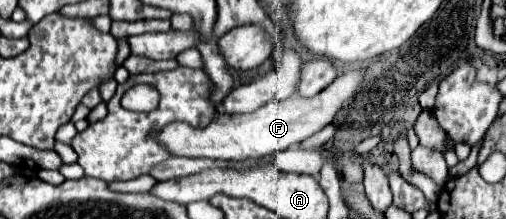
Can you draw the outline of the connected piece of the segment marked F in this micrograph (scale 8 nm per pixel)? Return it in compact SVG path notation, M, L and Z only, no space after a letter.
M363 69L345 71L327 89L323 89L311 99L291 95L285 101L269 101L267 105L247 115L215 115L211 125L203 129L195 129L187 123L171 123L159 129L159 133L151 133L151 137L155 137L155 141L159 141L173 157L245 161L245 159L257 159L271 153L279 153L279 151L297 147L303 139L315 135L325 125L329 125L335 113L343 107L343 103L357 93L363 73L365 73Z

